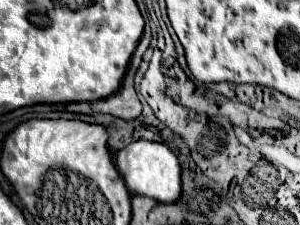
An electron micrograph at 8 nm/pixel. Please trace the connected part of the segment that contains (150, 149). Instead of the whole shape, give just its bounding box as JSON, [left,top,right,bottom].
[115,141,181,203]

